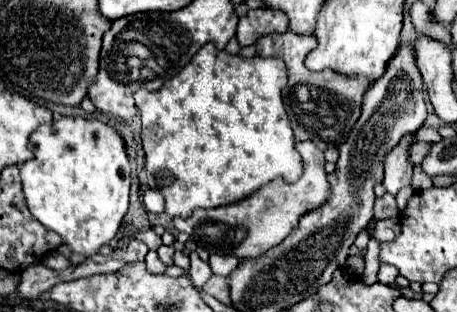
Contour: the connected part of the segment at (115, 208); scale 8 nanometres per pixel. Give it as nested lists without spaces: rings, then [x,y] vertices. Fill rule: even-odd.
[[[61,118],[51,126],[39,128],[39,132],[31,134],[31,144],[35,158],[21,166],[21,184],[25,202],[31,214],[47,228],[57,232],[63,238],[63,244],[71,248],[71,252],[81,256],[93,256],[99,252],[103,244],[109,244],[123,216],[129,208],[129,188],[131,188],[131,168],[125,154],[125,142],[121,136],[107,124],[99,120],[87,118]]]

